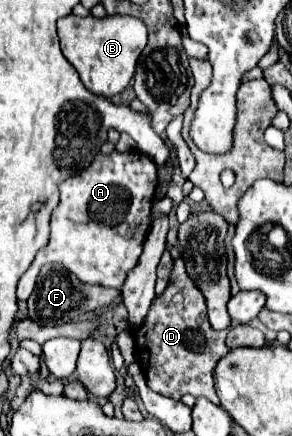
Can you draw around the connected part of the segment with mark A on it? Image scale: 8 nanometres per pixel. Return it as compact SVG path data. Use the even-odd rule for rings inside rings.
M113 150L111 154L97 154L95 160L81 170L77 176L67 178L65 182L59 184L59 204L51 214L51 236L45 248L37 252L35 260L31 262L29 270L21 276L17 284L17 298L27 300L35 288L37 274L43 264L47 262L61 262L69 272L73 272L81 282L85 284L101 284L109 288L121 288L125 282L127 272L137 264L143 242L149 234L151 228L151 206L155 200L155 190L157 190L157 166L149 156L143 152L117 152Z

